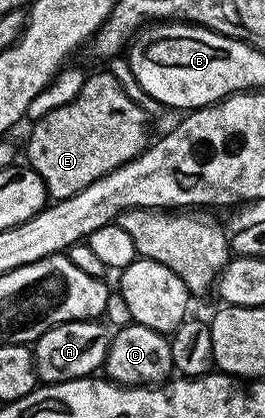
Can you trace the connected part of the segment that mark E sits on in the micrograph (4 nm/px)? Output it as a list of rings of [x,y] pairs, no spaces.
[[[111,71],[96,72],[85,79],[82,90],[78,90],[78,98],[74,102],[66,102],[66,106],[58,106],[58,110],[50,110],[42,119],[31,126],[32,133],[28,136],[27,167],[33,168],[42,178],[49,197],[53,201],[65,200],[90,186],[98,178],[110,174],[115,168],[121,168],[136,156],[142,155],[150,143],[148,136],[148,116],[145,109],[136,104],[126,94],[126,90],[114,78]]]

